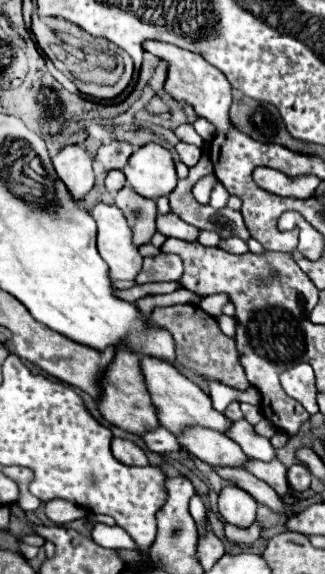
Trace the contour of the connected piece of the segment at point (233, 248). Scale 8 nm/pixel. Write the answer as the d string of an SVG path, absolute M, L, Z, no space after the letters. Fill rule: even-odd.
M238 237L221 239L218 246L231 254L236 255L244 254L249 251L247 243Z

